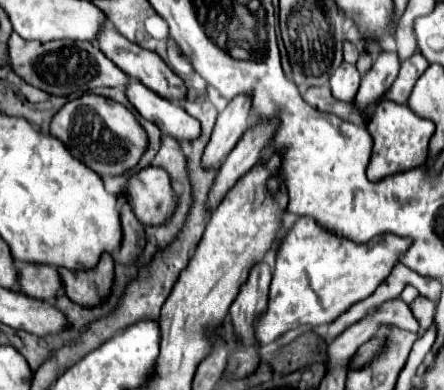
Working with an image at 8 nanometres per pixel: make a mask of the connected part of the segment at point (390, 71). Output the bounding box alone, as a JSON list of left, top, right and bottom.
[355,51,399,107]

